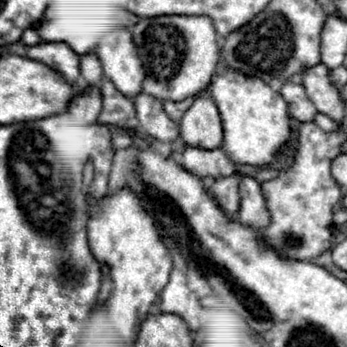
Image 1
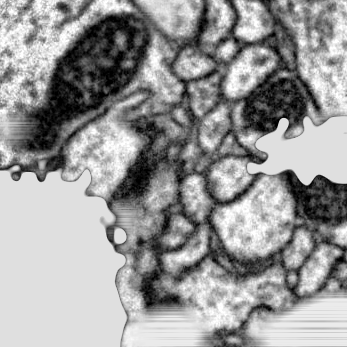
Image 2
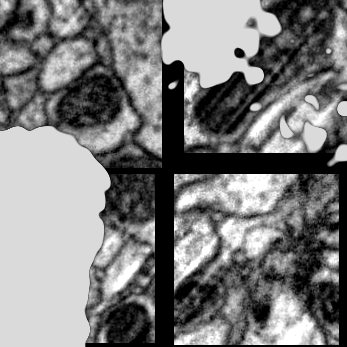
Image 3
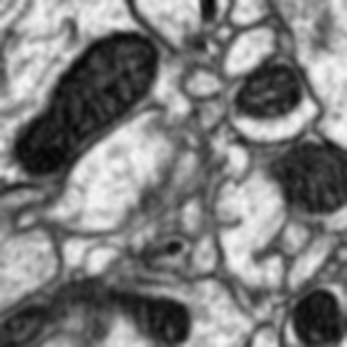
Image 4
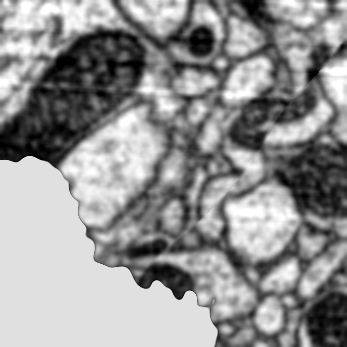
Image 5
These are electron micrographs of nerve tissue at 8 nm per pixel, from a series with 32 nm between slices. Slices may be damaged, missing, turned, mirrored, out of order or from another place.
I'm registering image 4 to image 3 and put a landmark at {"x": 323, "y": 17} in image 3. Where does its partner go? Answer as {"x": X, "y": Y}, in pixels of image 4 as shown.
{"x": 145, "y": 55}

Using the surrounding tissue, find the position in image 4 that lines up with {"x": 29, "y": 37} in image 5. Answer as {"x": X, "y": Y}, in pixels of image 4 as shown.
{"x": 44, "y": 40}

